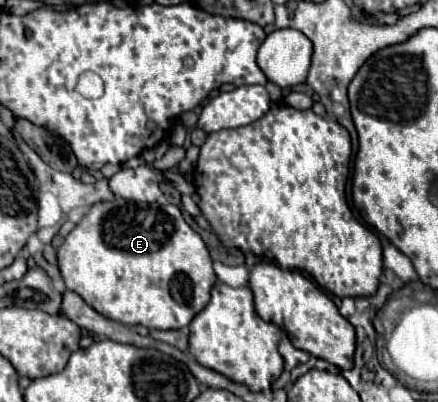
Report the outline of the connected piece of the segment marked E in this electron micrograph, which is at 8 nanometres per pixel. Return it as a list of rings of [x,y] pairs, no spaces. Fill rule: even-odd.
[[[122,198],[96,202],[70,230],[62,246],[58,246],[56,258],[66,290],[76,292],[88,306],[110,320],[126,326],[140,324],[150,330],[176,330],[188,326],[190,320],[208,304],[210,288],[216,282],[212,260],[202,238],[186,224],[180,208],[174,204],[134,204]]]

